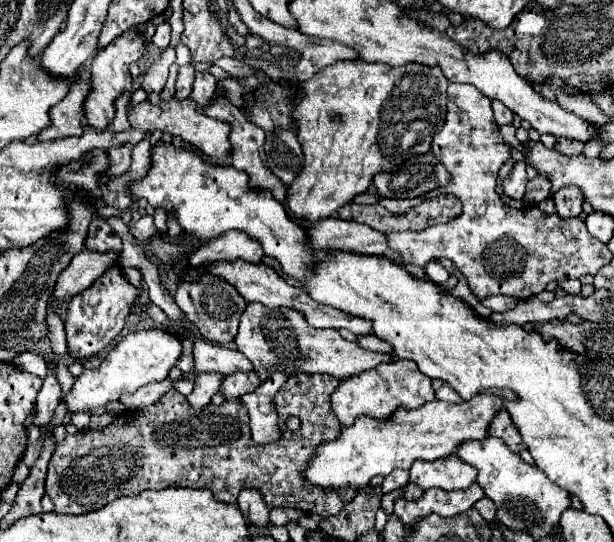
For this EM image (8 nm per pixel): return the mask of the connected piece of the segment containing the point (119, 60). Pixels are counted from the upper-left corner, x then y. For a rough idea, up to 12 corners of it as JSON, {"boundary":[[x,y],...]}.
{"boundary":[[135,28],[99,50],[85,98],[87,124],[103,132],[115,100],[131,94],[129,64],[143,54]]}

